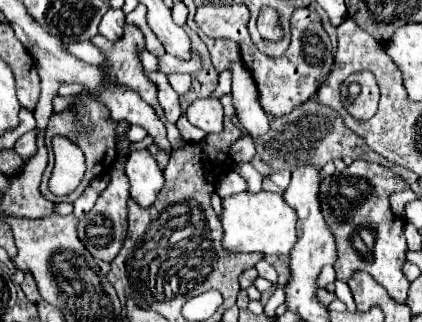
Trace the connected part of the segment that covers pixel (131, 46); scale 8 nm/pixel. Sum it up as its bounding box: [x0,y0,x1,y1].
[92,22,164,120]

